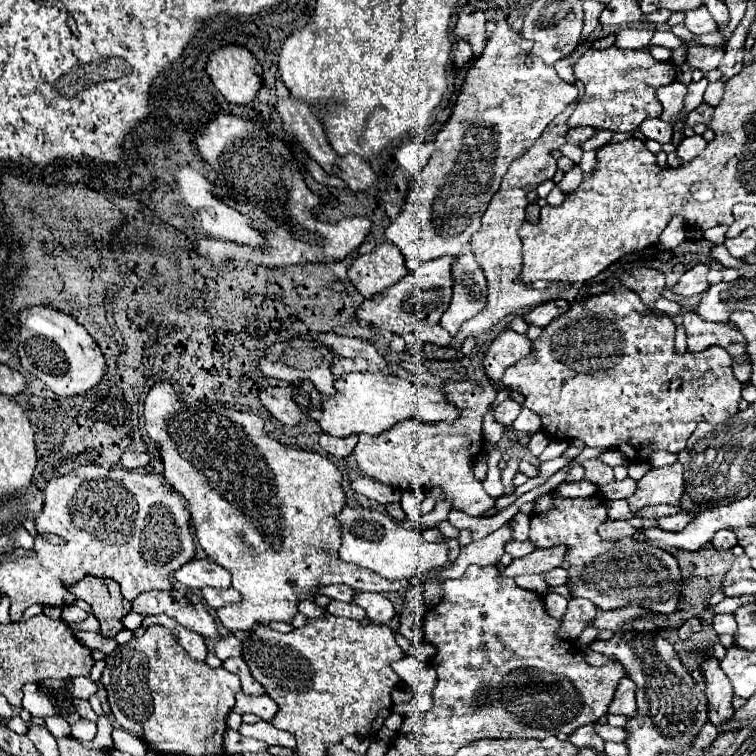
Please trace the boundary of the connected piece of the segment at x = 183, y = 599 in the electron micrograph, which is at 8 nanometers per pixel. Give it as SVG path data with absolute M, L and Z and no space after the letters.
M169 590L169 592L145 592L133 600L133 610L139 614L167 614L175 618L185 628L201 634L203 638L219 640L217 622L207 612L201 598L189 590Z

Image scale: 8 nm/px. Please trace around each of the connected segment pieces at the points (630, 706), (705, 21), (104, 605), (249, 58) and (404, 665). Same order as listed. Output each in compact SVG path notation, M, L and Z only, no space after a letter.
M623 678L617 688L617 696L613 698L613 704L609 706L611 714L621 714L627 718L633 718L637 714L637 704L635 704L635 682L631 678Z
M697 8L693 12L685 12L685 22L683 22L695 36L703 36L703 34L711 34L717 32L717 22L713 20L713 16L709 14L707 8Z
M87 576L85 580L73 584L69 592L93 608L93 614L101 624L101 636L115 638L123 630L121 618L131 610L131 602L123 598L115 580Z
M223 46L207 62L207 74L215 88L231 104L249 104L263 86L263 68L255 56L239 46Z
M405 656L403 660L393 662L393 668L395 668L395 672L399 672L399 678L413 690L419 690L419 694L431 692L435 688L435 682L433 682L435 676L431 672L433 668L419 662L413 656Z

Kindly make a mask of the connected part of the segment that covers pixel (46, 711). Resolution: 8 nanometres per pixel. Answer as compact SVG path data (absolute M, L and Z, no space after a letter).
M25 684L23 686L23 708L39 718L57 716L61 712L57 700L49 692L39 688L39 684Z

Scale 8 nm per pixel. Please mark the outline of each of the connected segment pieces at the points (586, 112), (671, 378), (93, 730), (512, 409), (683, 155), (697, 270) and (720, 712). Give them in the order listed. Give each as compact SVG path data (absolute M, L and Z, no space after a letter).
M617 46L595 50L589 48L573 66L577 80L585 84L585 94L579 98L575 112L569 118L569 128L593 126L609 128L615 132L633 132L647 118L661 114L661 102L655 96L659 86L671 84L677 78L675 62L659 62L651 56L649 48L623 50Z
M619 286L619 288L609 290L605 294L591 296L587 300L583 300L583 302L573 302L569 312L565 312L565 316L559 316L557 320L553 320L553 324L543 328L543 334L533 342L533 356L529 356L529 360L517 362L517 364L513 364L513 366L509 366L505 370L505 376L503 376L499 386L509 386L511 390L521 392L525 396L525 406L529 410L533 410L535 414L539 414L541 424L543 424L543 432L549 438L553 438L553 440L581 440L585 446L601 448L601 450L615 448L615 450L623 452L623 456L627 456L633 462L647 462L649 454L655 452L655 450L667 450L667 452L675 452L675 454L681 452L687 446L687 440L689 440L691 432L695 430L695 426L699 422L723 424L723 422L731 420L739 412L737 404L741 400L741 384L733 376L731 356L725 352L725 348L709 346L703 352L677 354L673 340L675 340L675 324L671 322L671 318L665 316L665 314L659 314L659 312L653 312L629 288Z
M79 718L77 724L71 726L71 736L77 738L77 740L83 740L83 742L91 742L97 734L97 724L87 720L87 718Z
M507 398L507 400L503 400L503 402L493 410L493 414L495 414L495 420L497 420L499 424L511 426L513 420L517 418L519 410L521 410L521 406L519 406L513 398Z
M691 136L691 138L685 138L679 146L677 146L677 156L683 160L683 164L691 162L693 158L697 158L703 150L705 150L707 142L703 140L703 136Z
M697 264L695 268L687 270L685 276L681 276L679 282L675 284L675 292L685 298L695 296L695 294L703 294L709 288L709 282L705 278L707 272L709 272L709 266L705 266L705 264Z
M709 658L703 662L705 668L705 682L707 682L707 702L709 702L709 722L715 728L723 728L733 718L733 688L729 688L729 680L725 680L725 674L719 668L719 662L715 658Z

